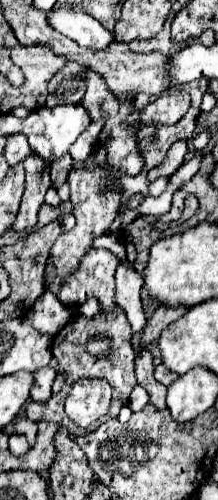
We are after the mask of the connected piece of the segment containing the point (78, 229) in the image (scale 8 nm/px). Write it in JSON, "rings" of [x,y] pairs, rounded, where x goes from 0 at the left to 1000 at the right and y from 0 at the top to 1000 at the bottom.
{"rings":[[[335,332],[326,348],[317,348],[317,372],[326,372],[326,404],[335,404],[335,432],[353,436],[353,452],[307,464],[307,472],[271,472],[261,484],[234,496],[234,520],[252,528],[252,556],[216,560],[206,552],[206,576],[234,580],[243,588],[261,588],[298,564],[298,556],[344,544],[372,528],[372,516],[417,500],[417,484],[427,476],[482,468],[509,452],[509,444],[528,440],[537,424],[546,424],[546,380],[518,376],[491,360],[482,360],[482,344],[463,336],[408,340],[390,332]]]}

